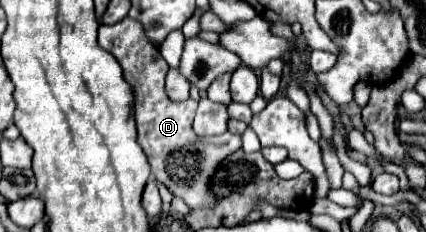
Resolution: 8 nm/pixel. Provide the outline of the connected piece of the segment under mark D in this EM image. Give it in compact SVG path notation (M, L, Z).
M126 17L116 25L100 25L98 43L102 49L116 57L116 61L124 69L124 79L134 89L134 117L138 125L138 143L148 155L154 179L164 183L170 189L170 193L182 197L184 203L192 209L214 205L208 181L214 175L218 161L242 147L240 135L226 131L216 137L198 137L196 133L192 133L192 121L198 103L192 99L182 103L168 101L164 91L164 77L170 67L160 55L158 47L154 47L148 41L148 37L144 37L144 29L138 21Z

